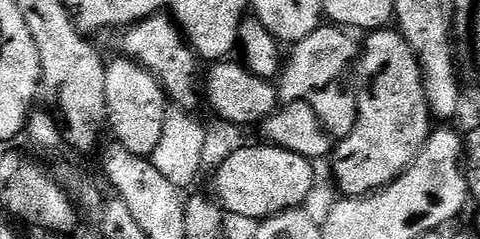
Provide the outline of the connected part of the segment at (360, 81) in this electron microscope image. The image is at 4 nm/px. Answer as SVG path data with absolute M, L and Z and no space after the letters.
M391 26L374 29L368 36L371 37L367 41L362 41L354 74L357 122L353 122L353 130L349 130L349 134L334 145L329 157L335 184L347 198L370 196L371 193L393 183L417 158L433 131L433 117L425 98L423 75L405 38Z

